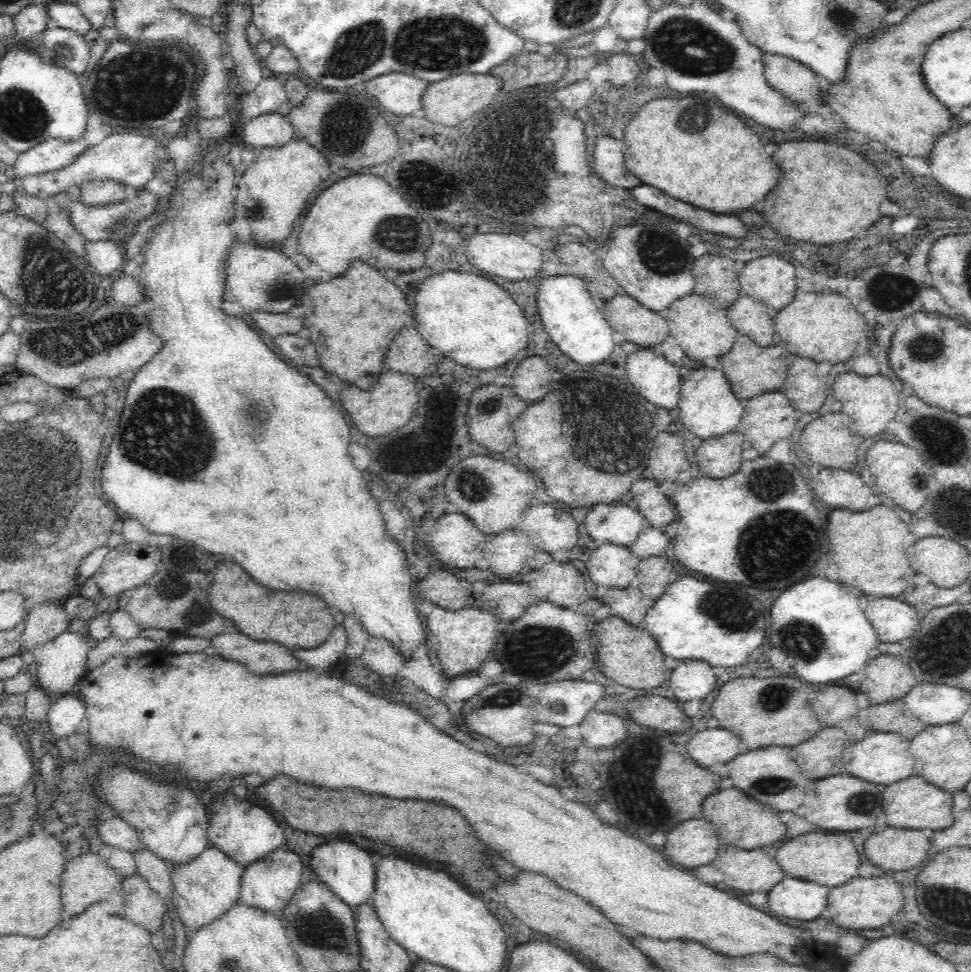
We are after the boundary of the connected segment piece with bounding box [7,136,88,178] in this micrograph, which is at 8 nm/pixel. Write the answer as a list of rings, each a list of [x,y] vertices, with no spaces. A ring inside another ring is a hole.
[[[84,137],[78,140],[62,140],[61,138],[48,138],[19,153],[11,167],[7,170],[11,176],[24,178],[28,174],[44,174],[53,170],[60,170],[68,166],[88,146]]]

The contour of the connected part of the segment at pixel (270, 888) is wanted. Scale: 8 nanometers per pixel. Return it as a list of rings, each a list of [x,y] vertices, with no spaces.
[[[286,844],[272,850],[266,858],[260,858],[254,864],[244,867],[242,878],[240,878],[239,900],[246,906],[253,906],[266,912],[280,913],[284,910],[284,906],[288,906],[288,902],[292,900],[298,886],[304,883],[305,868],[300,857],[294,851],[284,848],[286,848]]]

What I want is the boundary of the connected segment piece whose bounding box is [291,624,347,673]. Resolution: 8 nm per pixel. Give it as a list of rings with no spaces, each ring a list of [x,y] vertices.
[[[342,624],[335,625],[330,636],[316,648],[292,649],[292,654],[308,667],[318,668],[327,673],[342,658],[345,658],[347,634]]]

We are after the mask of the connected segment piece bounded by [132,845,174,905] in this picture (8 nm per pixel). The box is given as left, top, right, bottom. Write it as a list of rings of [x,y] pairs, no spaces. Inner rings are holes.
[[[144,845],[138,848],[132,856],[138,865],[138,874],[148,881],[150,888],[159,894],[165,905],[170,904],[172,894],[174,894],[174,885],[172,885],[168,863],[158,858]]]

